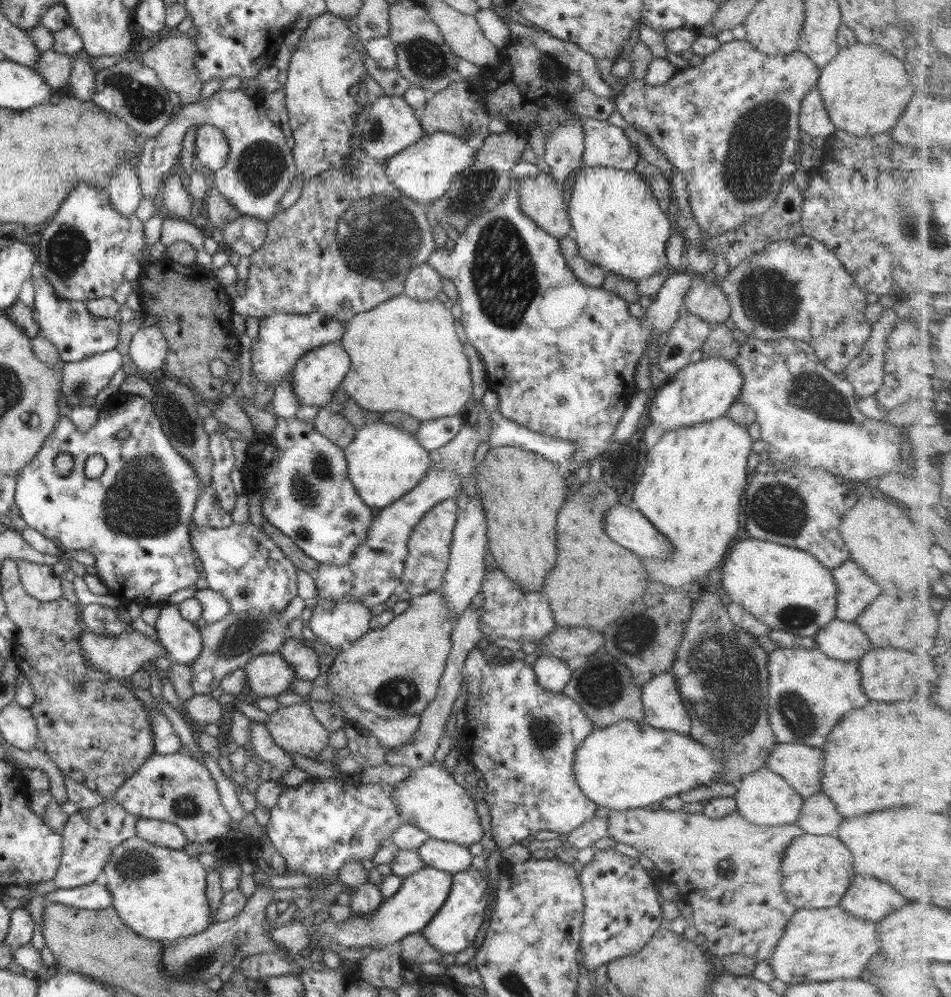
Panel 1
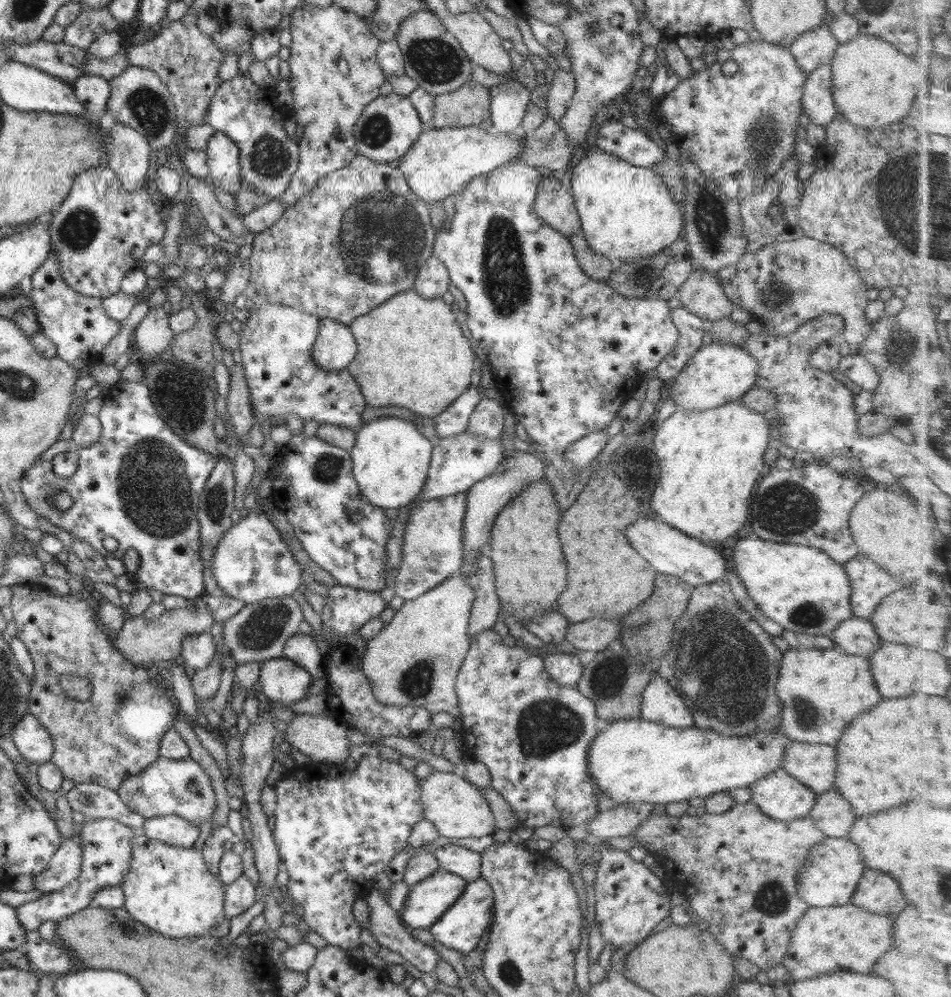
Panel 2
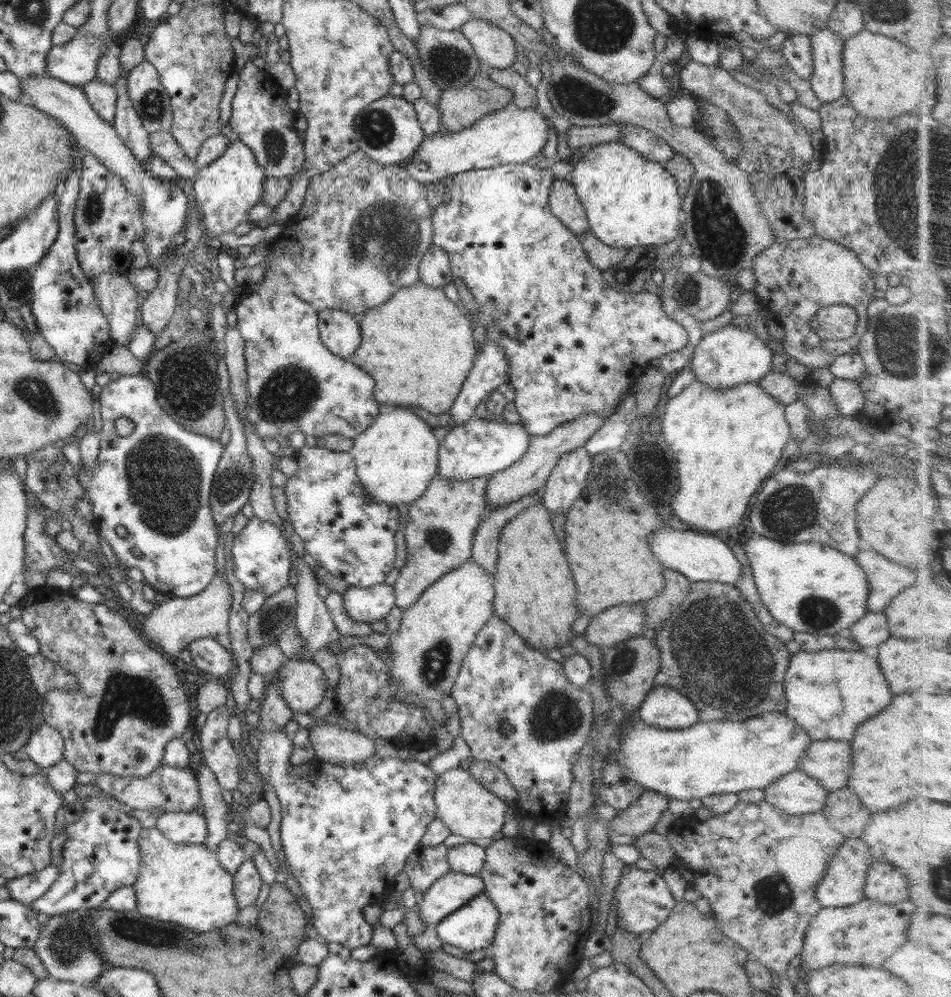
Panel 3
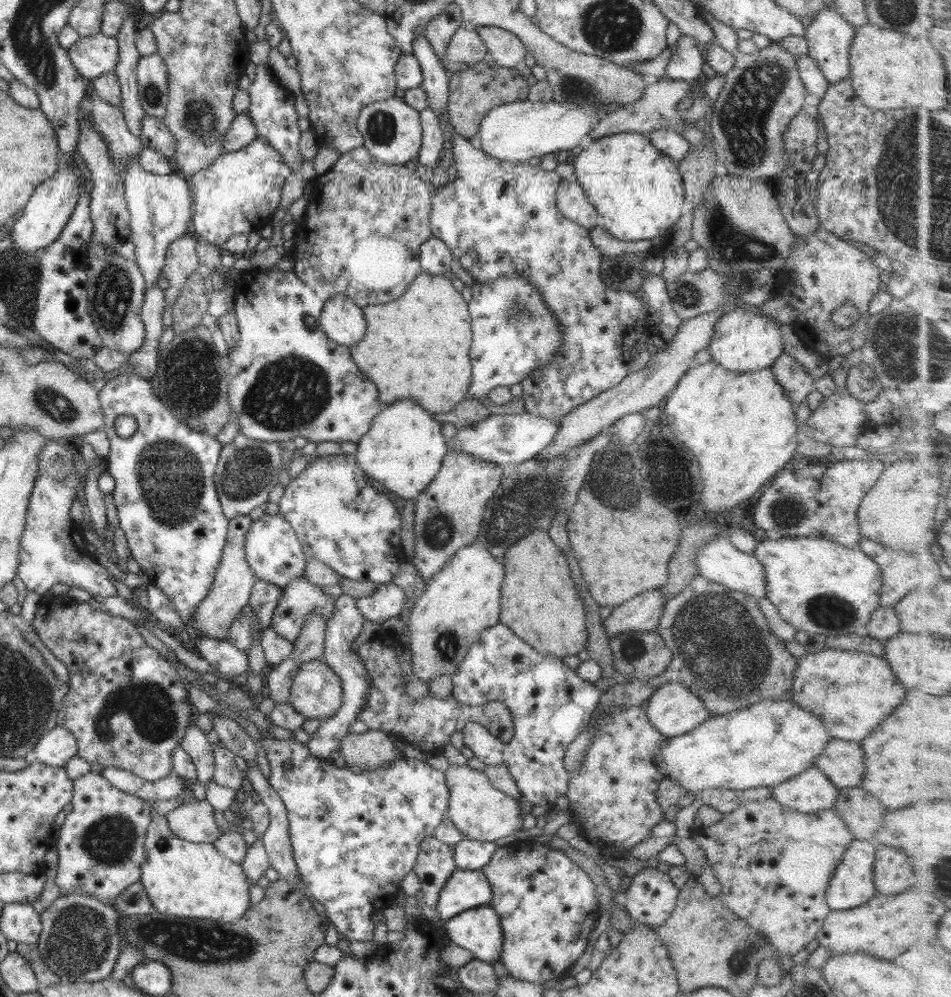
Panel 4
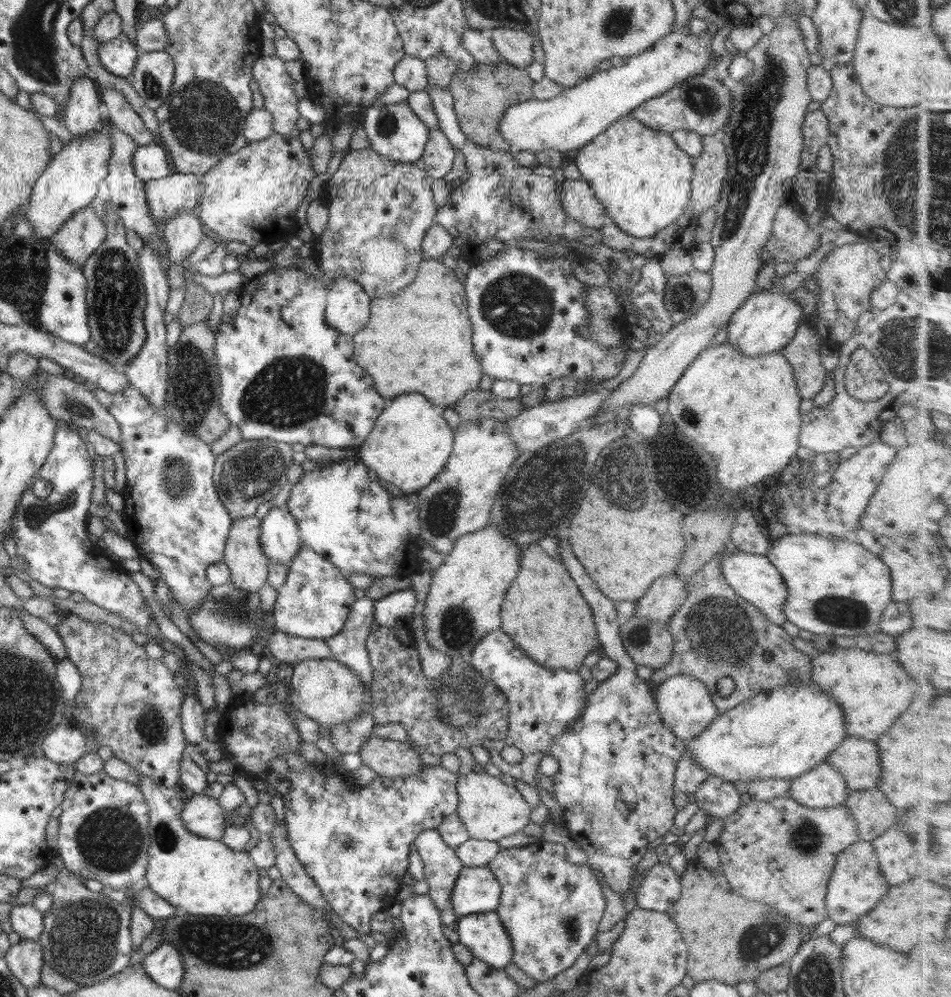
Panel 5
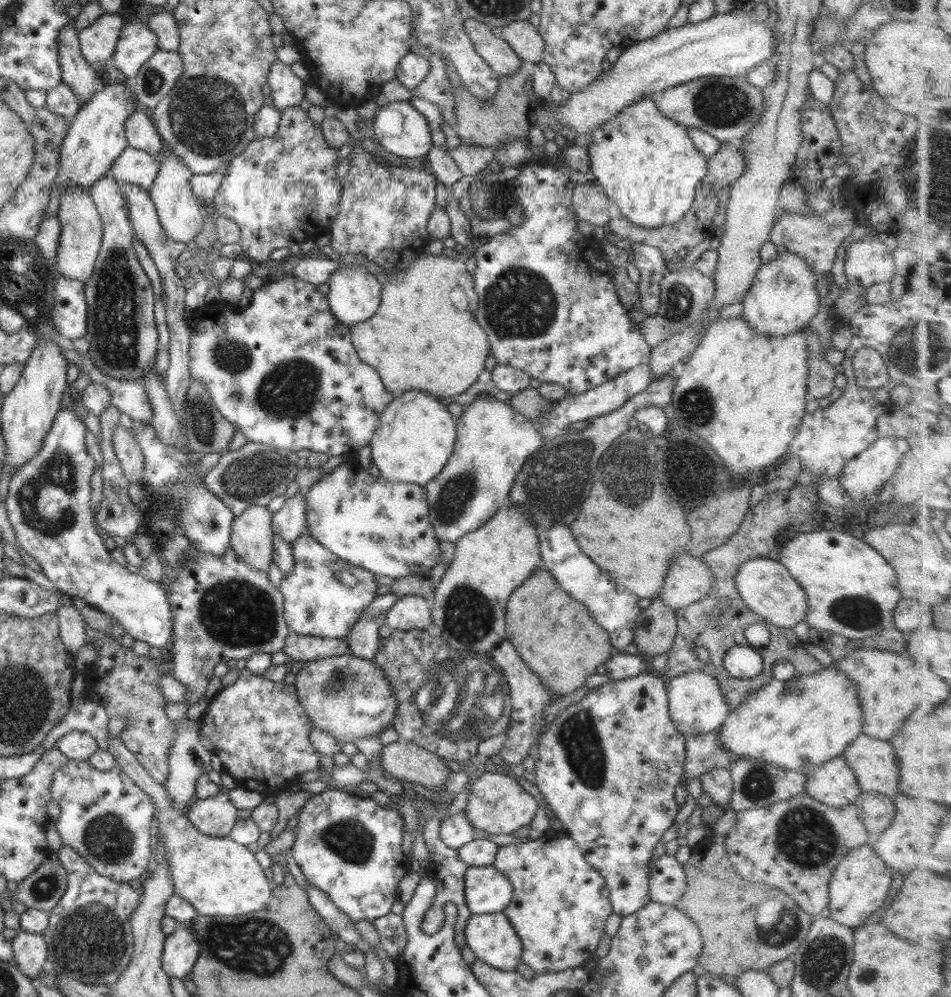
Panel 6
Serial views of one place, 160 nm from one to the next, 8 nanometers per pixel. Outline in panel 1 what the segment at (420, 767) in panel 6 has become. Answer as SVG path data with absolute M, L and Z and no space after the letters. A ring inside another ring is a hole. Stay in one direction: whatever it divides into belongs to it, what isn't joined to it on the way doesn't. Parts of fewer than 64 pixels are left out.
M294 704L278 708L276 712L269 714L268 722L264 722L264 727L270 732L270 737L274 743L283 748L288 754L299 754L309 759L314 759L326 749L329 744L330 732L316 720L313 710L308 704Z

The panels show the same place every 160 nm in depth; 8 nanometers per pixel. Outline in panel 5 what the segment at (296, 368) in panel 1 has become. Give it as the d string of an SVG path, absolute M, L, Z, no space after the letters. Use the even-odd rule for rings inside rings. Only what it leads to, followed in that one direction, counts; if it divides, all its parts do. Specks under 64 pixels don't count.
M339 276L328 284L326 321L336 331L353 337L370 317L370 298L355 280Z

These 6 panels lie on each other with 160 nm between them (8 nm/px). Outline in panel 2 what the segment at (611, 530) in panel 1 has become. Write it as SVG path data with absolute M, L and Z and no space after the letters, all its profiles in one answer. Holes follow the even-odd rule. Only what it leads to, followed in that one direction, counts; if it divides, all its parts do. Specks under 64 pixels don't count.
M649 513L648 518L638 518L636 522L632 522L632 524L626 528L624 534L626 534L626 538L630 540L630 546L636 548L638 554L642 554L642 558L645 558L656 572L662 575L678 577L693 587L721 580L726 571L732 570L729 560L716 551L715 547L702 544L699 540L672 528L669 524L659 520L657 517L653 517L653 515Z

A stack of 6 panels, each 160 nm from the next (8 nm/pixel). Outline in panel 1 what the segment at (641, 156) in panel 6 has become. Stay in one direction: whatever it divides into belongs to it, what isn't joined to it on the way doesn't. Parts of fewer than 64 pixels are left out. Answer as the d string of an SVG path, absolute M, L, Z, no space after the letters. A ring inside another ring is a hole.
M583 166L573 178L568 217L578 253L615 275L642 280L667 270L667 244L673 223L660 209L648 182L633 170Z

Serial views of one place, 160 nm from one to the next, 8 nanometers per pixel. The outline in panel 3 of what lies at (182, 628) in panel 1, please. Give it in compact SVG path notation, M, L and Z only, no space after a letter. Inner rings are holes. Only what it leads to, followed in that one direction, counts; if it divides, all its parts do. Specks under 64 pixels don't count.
M198 637L188 648L192 654L192 666L195 672L217 675L225 681L235 666L232 652L216 640Z

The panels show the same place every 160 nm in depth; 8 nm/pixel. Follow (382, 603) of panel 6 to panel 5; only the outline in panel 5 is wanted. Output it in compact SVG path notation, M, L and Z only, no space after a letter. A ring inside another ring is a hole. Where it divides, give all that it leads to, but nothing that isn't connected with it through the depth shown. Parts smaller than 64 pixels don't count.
M365 596L356 599L343 629L333 637L325 639L332 651L332 659L352 669L366 687L370 687L372 683L372 666L365 642L371 633L370 626L375 623L373 608L374 600L371 598Z

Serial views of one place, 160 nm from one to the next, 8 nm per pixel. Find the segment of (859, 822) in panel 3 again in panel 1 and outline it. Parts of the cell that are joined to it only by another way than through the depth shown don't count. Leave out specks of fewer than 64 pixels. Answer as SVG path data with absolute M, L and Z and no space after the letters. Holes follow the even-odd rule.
M821 792L804 799L795 823L808 834L836 837L840 822L842 822L842 816L836 812L836 806L826 794Z

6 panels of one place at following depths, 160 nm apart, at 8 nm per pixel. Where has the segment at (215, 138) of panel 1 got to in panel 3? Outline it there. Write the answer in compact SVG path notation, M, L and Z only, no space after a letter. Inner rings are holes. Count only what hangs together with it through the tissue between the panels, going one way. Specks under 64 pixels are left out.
M235 137L216 160L198 169L192 196L206 236L218 240L224 232L234 233L238 225L250 222L248 212L262 202L265 178L264 169L257 164L253 150Z

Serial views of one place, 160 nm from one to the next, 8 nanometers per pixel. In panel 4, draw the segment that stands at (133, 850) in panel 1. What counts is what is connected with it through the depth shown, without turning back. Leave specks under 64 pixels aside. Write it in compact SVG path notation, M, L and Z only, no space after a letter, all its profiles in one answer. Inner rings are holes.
M151 814L144 850L147 860L141 864L139 881L156 911L184 918L233 922L250 907L247 879L241 864L220 854L213 843L182 840L172 834L165 816Z

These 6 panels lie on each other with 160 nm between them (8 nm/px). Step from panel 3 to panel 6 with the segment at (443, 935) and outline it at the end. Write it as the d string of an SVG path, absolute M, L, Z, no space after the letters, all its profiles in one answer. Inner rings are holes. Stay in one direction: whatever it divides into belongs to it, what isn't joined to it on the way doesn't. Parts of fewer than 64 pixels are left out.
M503 912L470 915L464 927L466 947L475 957L494 968L514 971L521 963L522 943Z

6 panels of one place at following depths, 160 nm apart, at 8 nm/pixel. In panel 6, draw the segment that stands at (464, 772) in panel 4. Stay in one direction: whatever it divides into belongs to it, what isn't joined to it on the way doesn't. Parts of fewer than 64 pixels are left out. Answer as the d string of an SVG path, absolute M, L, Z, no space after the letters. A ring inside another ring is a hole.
M498 766L486 768L480 777L470 785L468 794L470 796L468 796L465 816L473 828L498 835L512 834L518 828L530 825L539 805L534 796L523 790L516 778Z

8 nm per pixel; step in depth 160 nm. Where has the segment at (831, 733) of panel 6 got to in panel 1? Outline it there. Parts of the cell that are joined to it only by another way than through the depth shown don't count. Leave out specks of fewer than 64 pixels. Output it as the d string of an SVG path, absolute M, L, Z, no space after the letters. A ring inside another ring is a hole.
M619 721L595 729L576 749L574 778L582 793L596 807L614 811L650 808L664 799L715 781L723 769L723 757L701 742L673 731L650 727L643 721Z

